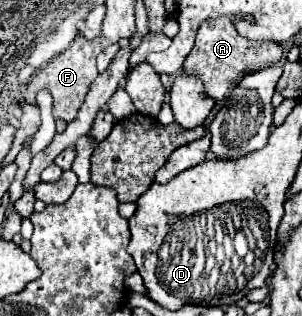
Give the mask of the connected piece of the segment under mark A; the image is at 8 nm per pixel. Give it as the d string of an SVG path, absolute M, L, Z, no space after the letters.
M218 16L208 22L202 22L198 34L196 34L196 44L192 52L188 54L184 62L184 72L186 74L200 74L206 94L214 100L226 98L244 78L244 74L250 74L252 70L258 70L260 66L274 66L282 60L282 46L276 42L252 42L244 36L238 34L236 30L236 16Z

